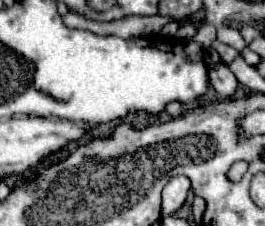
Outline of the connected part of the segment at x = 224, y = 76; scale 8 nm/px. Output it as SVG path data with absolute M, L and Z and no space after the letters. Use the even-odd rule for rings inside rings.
M223 63L209 65L209 83L223 99L233 97L235 91L237 91L237 79L231 73L231 69L227 65L223 65Z

